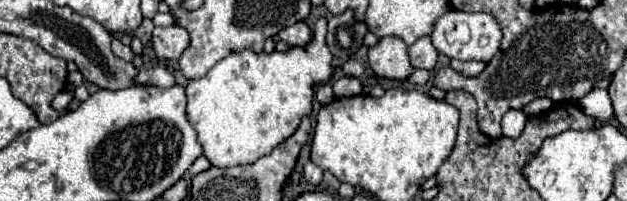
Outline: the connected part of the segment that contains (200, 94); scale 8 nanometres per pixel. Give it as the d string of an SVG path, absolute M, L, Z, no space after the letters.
M326 17L316 21L316 31L312 43L308 47L292 47L286 53L274 51L270 55L240 51L232 53L226 59L218 61L202 79L190 81L186 85L188 95L188 121L198 135L198 143L204 149L204 155L216 167L232 167L232 165L248 165L268 155L272 147L280 145L292 131L296 131L300 119L310 115L312 111L312 87L316 83L324 83L332 77L332 53L326 47Z

